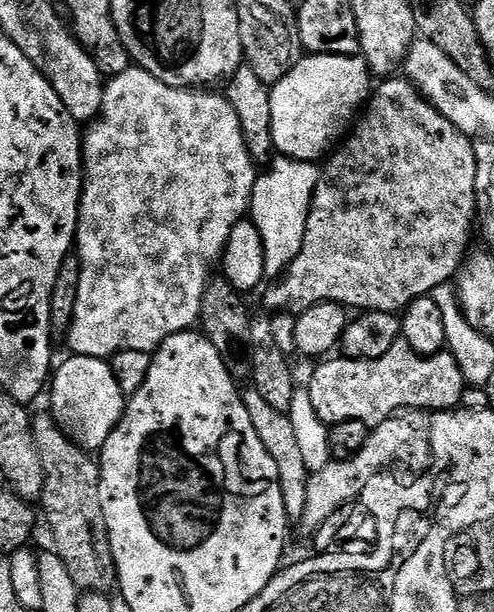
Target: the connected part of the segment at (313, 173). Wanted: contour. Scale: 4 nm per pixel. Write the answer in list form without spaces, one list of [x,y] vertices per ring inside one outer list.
[[[276,159],[271,165],[272,170],[269,173],[261,172],[257,176],[250,206],[251,224],[255,225],[257,233],[262,235],[264,275],[268,279],[278,276],[279,273],[281,276],[302,251],[306,219],[322,172],[319,164],[310,161]]]

